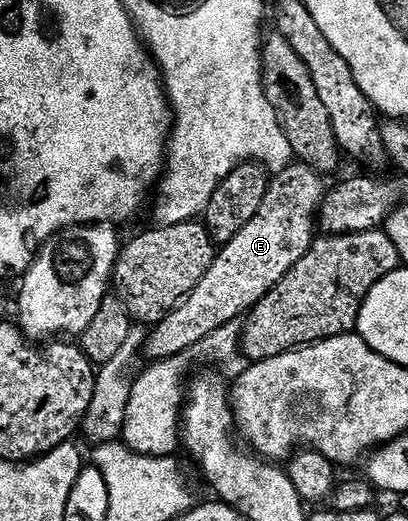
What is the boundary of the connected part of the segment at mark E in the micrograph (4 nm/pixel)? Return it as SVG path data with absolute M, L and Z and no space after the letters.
M293 162L281 172L275 173L269 179L266 198L262 198L258 214L254 214L254 218L250 218L243 230L234 234L234 238L230 238L230 242L217 251L210 270L206 270L206 278L202 278L198 286L194 286L192 293L176 309L166 314L161 324L155 325L147 333L143 355L149 356L147 359L153 362L191 353L192 347L214 334L214 330L226 326L226 322L241 319L251 312L252 307L262 298L266 298L266 294L270 294L270 290L274 290L274 286L278 286L278 282L282 282L286 274L290 274L293 266L302 262L304 255L311 250L313 240L317 239L317 216L326 191L324 180L325 177L321 173L299 162Z

